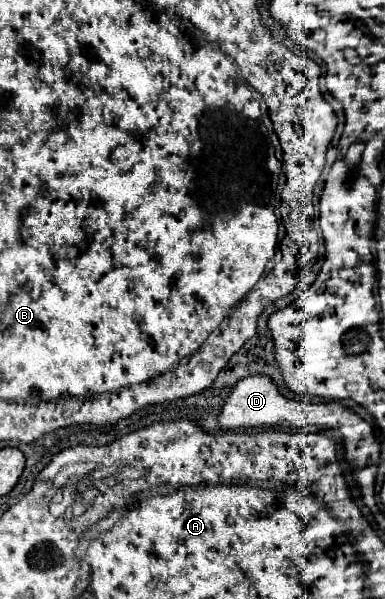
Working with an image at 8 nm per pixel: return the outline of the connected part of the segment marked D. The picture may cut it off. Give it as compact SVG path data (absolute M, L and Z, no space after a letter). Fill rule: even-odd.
M252 375L242 379L228 399L224 401L216 423L220 429L246 429L246 427L298 427L298 401L286 399L284 395L278 393L276 385L272 383L270 377L264 375Z

